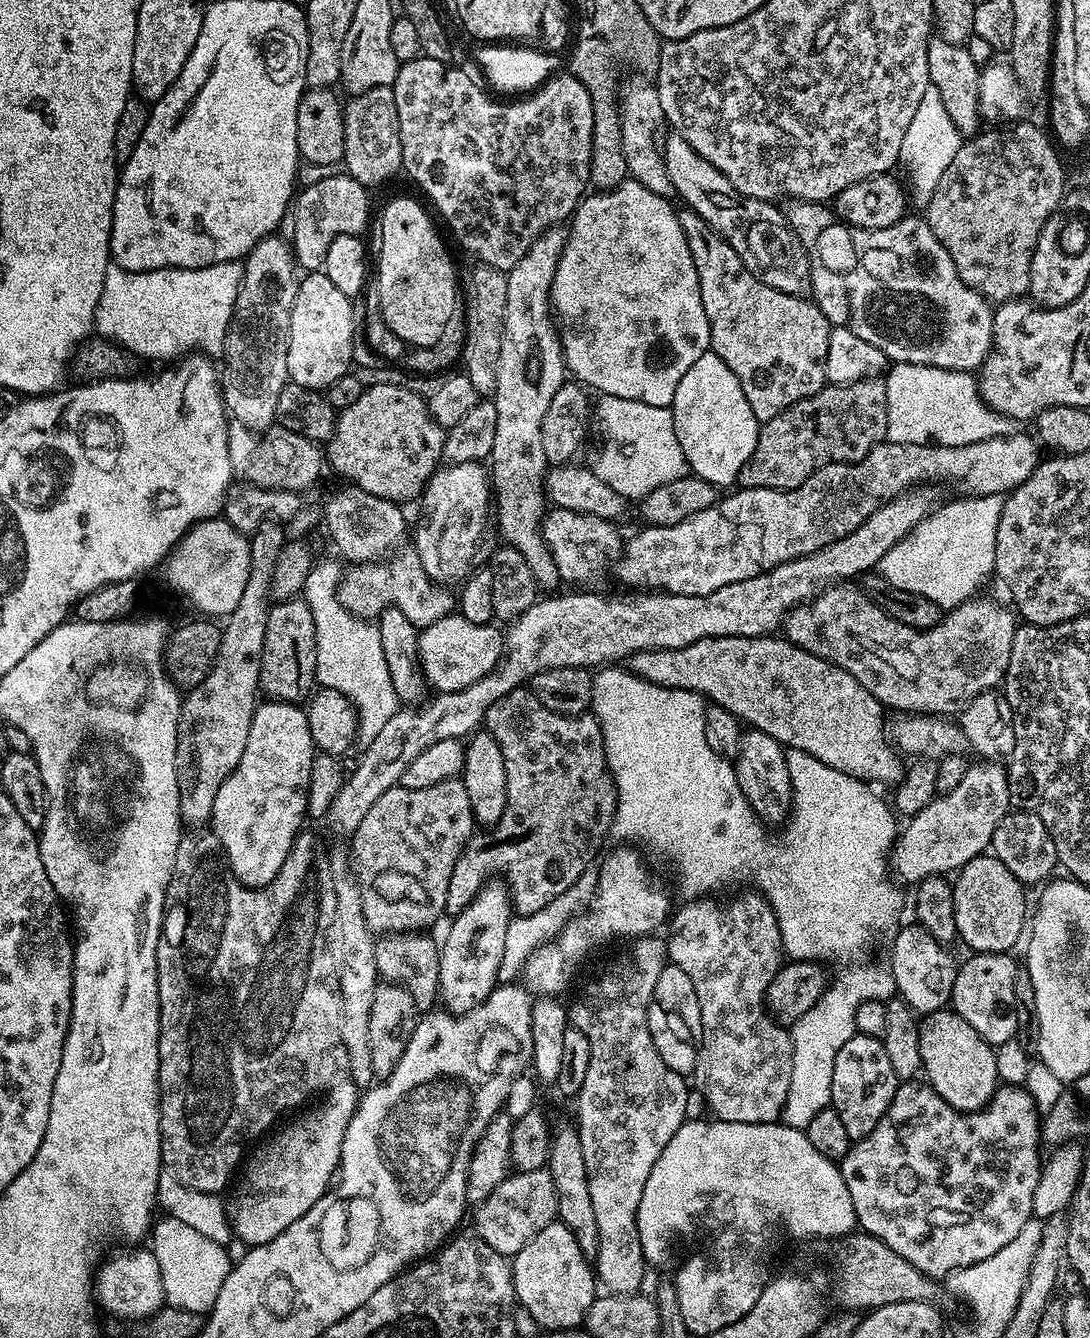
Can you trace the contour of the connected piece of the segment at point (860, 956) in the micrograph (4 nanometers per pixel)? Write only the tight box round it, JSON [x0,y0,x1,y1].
[590,666,904,1130]

